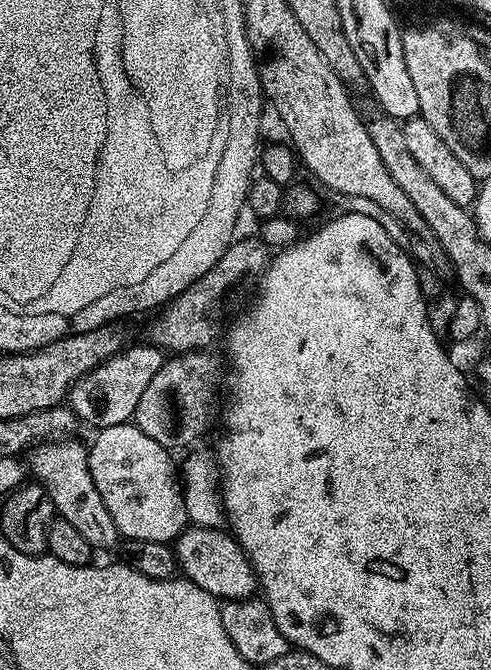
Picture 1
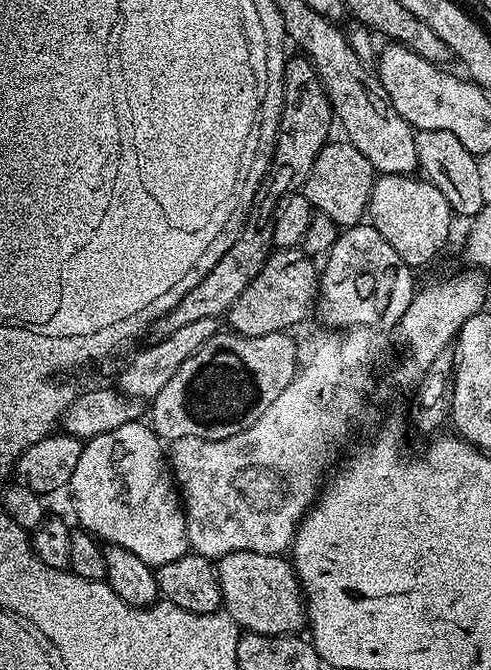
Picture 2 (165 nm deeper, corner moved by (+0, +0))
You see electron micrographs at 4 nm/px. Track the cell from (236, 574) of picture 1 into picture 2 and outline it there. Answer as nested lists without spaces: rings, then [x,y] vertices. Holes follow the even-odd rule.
[[[231,552],[215,561],[218,582],[220,583],[220,598],[223,611],[244,632],[253,632],[263,636],[291,636],[299,633],[306,624],[306,597],[300,589],[300,580],[296,569],[283,555],[271,556],[257,552]]]

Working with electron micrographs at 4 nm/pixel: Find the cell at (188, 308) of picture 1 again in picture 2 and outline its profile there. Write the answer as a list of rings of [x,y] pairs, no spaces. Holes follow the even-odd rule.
[[[303,247],[275,249],[262,266],[258,278],[254,278],[254,282],[250,282],[246,290],[242,290],[242,294],[238,296],[238,302],[234,302],[232,309],[227,312],[227,327],[240,336],[258,338],[262,334],[288,332],[295,324],[302,323],[311,312],[313,315],[318,304],[318,268],[317,265],[315,268],[312,262],[314,262],[313,257],[306,253]]]

